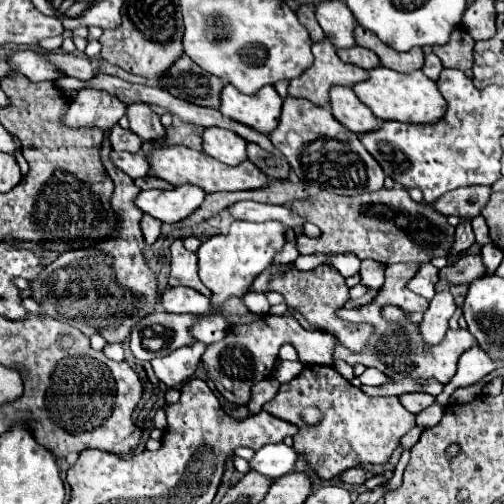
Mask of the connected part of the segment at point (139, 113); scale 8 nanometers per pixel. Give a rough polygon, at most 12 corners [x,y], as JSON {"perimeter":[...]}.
{"perimeter":[[146,103],[128,105],[130,129],[144,141],[162,141],[166,129]]}

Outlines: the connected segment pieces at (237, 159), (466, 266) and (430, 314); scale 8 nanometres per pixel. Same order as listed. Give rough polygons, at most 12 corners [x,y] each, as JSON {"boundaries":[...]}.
{"boundaries":[[[208,127],[204,153],[226,165],[248,159],[246,141]],[[464,255],[440,269],[440,279],[454,285],[486,275],[482,257]],[[452,293],[434,295],[420,333],[436,345],[448,331],[456,311]]]}

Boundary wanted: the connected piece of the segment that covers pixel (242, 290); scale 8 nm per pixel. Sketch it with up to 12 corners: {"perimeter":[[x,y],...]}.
{"perimeter":[[234,221],[198,249],[210,313],[244,297],[284,247],[278,221]]}

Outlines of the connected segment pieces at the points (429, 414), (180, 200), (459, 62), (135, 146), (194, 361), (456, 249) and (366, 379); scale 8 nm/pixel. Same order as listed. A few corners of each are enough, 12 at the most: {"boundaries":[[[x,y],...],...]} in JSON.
{"boundaries":[[[434,403],[416,415],[420,429],[440,423],[444,407]],[[194,185],[140,191],[136,207],[160,223],[188,219],[204,201]],[[456,29],[432,51],[448,69],[472,69],[472,37]],[[112,127],[110,143],[116,151],[136,153],[142,141],[130,129]],[[204,343],[156,357],[152,369],[166,387],[178,387],[198,367]],[[470,223],[456,227],[456,241],[450,257],[460,257],[474,245]],[[367,368],[359,376],[362,384],[380,386],[390,381],[383,373]]]}

